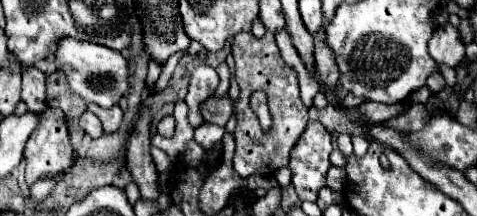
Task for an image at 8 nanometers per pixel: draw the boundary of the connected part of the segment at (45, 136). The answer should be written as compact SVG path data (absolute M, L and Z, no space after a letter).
M48 107L44 113L40 113L38 125L32 131L26 149L24 149L24 161L26 161L26 185L34 185L42 175L56 177L60 171L68 171L74 163L72 159L72 145L68 139L68 125L64 121L64 113L60 109Z

